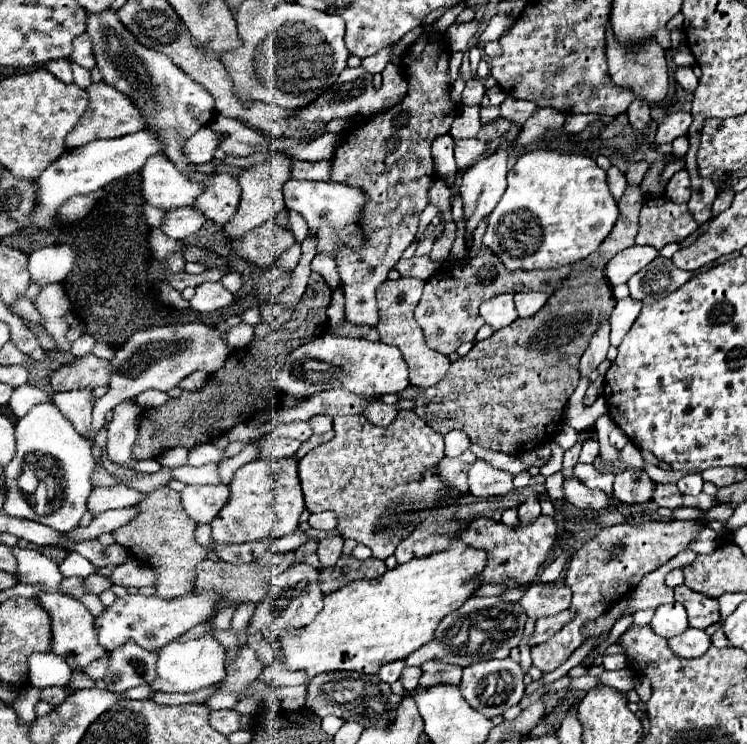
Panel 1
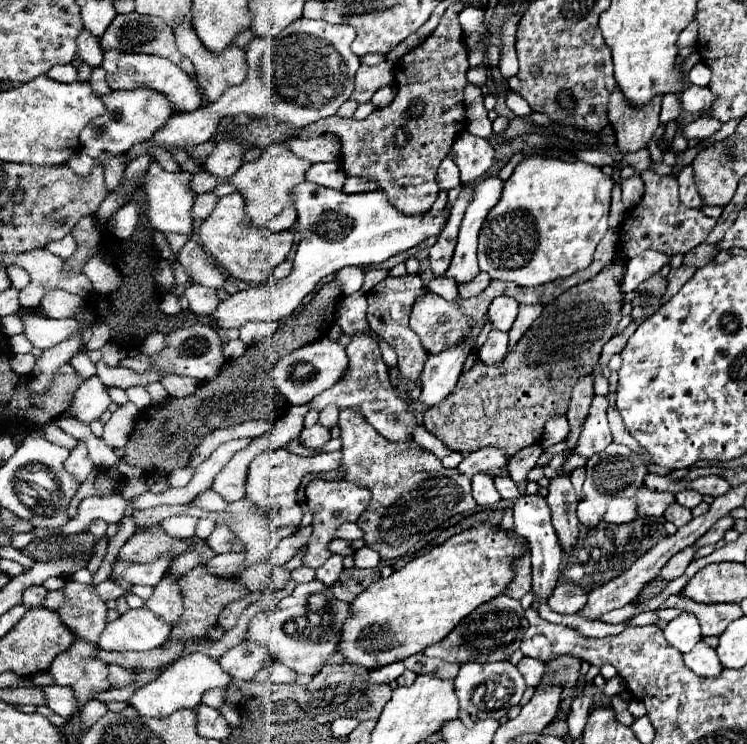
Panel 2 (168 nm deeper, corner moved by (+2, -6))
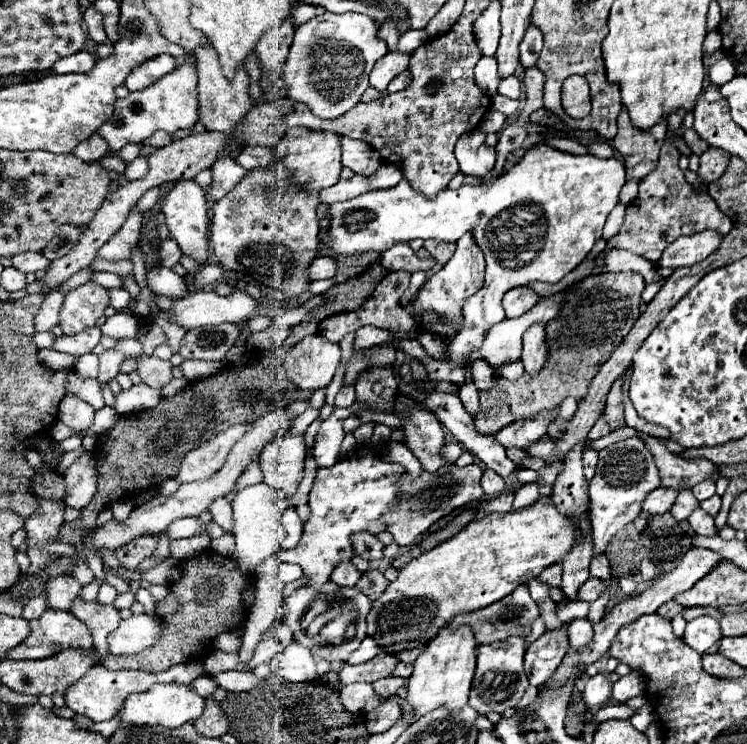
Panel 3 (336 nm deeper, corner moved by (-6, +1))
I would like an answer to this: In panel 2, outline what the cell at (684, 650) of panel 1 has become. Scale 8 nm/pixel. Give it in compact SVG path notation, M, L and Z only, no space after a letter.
M703 640L691 652L683 654L683 662L699 676L717 676L721 672L721 662L717 660L715 650Z

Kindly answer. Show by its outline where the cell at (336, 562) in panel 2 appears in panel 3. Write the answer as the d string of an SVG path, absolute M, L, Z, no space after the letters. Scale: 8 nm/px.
M349 561L349 563L337 565L337 569L335 569L333 575L331 575L331 581L337 583L339 587L355 587L355 583L359 581L359 577L361 577L361 573L359 573L359 571L353 567L353 563Z

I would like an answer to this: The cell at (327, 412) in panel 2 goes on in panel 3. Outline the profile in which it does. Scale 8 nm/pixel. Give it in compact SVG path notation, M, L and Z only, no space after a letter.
M349 385L349 389L341 387L341 391L337 393L337 399L335 399L335 407L351 407L355 401L355 387Z

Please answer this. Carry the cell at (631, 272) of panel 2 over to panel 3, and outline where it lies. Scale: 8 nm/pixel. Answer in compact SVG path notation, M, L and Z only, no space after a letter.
M701 231L689 237L679 237L675 243L671 243L663 257L659 259L659 267L687 267L693 265L705 257L709 257L709 253L713 253L713 249L717 249L717 245L721 245L723 235L717 231Z

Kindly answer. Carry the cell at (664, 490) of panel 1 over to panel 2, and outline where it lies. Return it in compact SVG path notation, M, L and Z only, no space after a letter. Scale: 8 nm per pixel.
M673 502L673 504L669 504L669 508L665 510L665 516L663 516L663 518L665 518L667 522L673 522L673 524L679 528L679 526L687 524L687 522L693 518L693 514L691 514L689 508Z

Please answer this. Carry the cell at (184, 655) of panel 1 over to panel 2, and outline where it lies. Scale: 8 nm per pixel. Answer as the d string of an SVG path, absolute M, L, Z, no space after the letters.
M193 652L187 654L179 660L175 660L173 664L165 666L161 670L161 674L151 680L149 684L141 686L131 698L129 698L129 706L135 706L137 712L141 712L143 716L153 716L153 718L163 718L169 716L181 708L195 708L201 704L201 698L207 690L213 688L225 688L231 682L231 676L225 674L219 666L219 662L203 652Z

